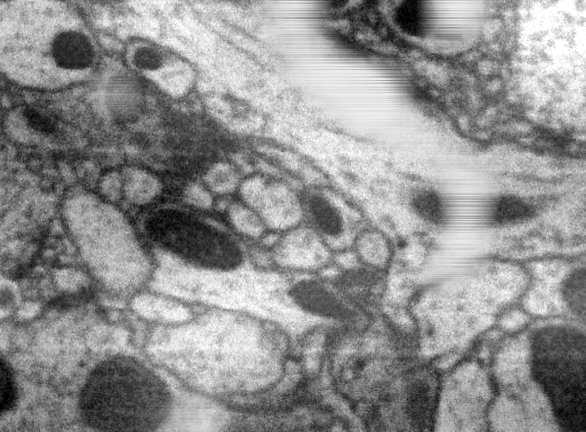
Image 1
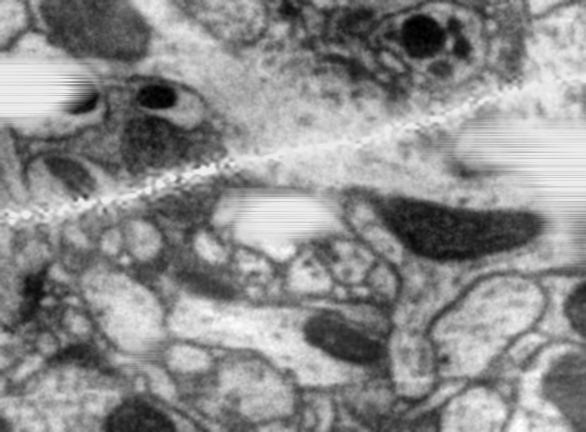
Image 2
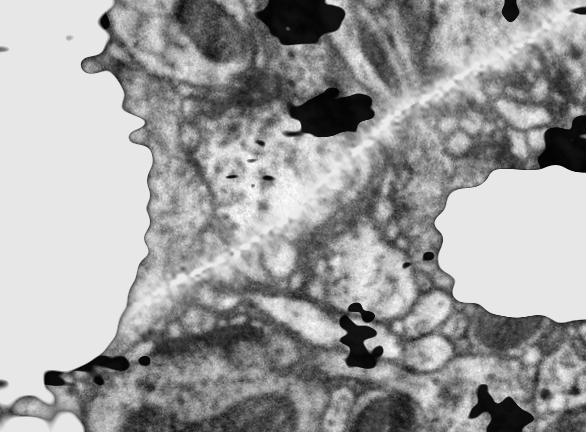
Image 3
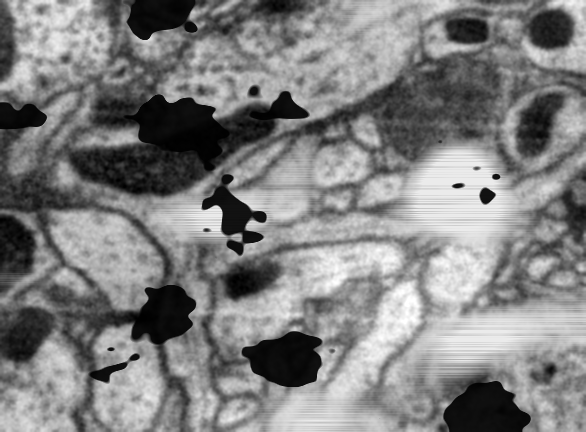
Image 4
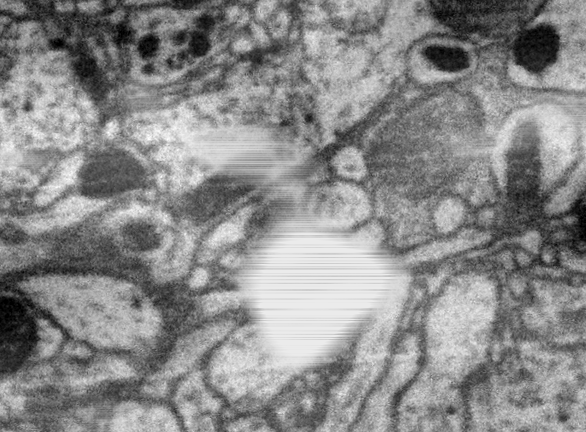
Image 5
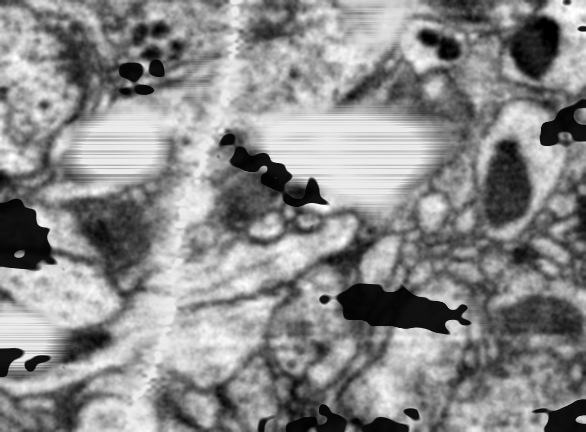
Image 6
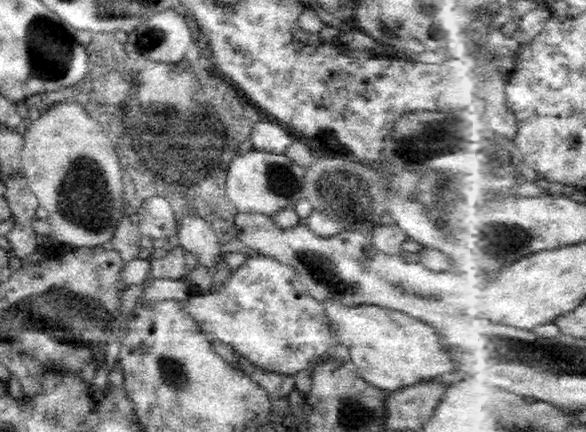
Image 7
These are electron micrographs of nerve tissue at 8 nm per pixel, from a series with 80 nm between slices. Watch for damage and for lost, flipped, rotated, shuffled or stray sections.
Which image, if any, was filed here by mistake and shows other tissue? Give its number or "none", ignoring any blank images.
3

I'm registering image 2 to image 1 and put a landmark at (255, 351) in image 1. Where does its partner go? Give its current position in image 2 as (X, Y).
(263, 387)

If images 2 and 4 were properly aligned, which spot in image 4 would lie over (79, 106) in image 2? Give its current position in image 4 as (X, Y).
(543, 40)

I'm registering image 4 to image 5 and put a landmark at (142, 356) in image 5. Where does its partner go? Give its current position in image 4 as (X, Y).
(128, 290)

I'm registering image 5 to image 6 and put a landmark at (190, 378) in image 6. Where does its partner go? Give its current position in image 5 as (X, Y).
(218, 405)

